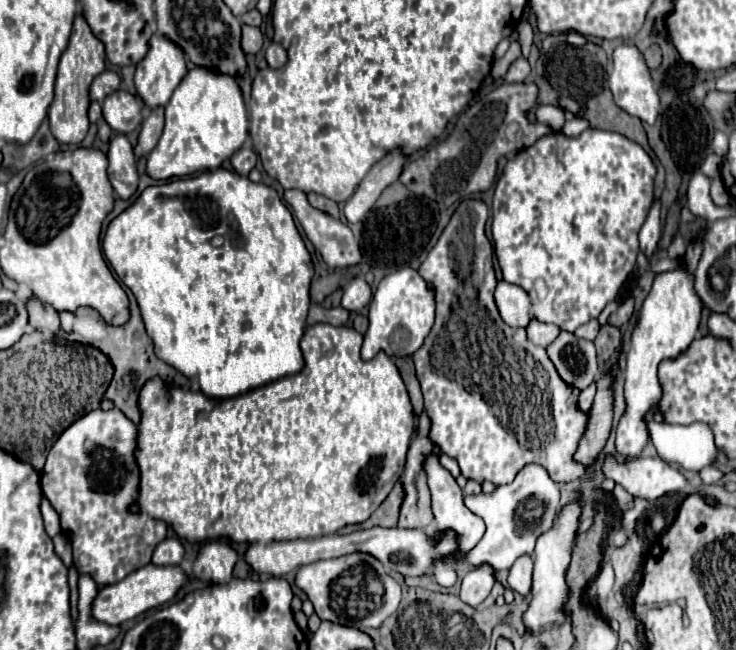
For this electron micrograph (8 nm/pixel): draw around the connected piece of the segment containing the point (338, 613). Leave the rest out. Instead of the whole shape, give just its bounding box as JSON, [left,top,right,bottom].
[296,552,400,628]

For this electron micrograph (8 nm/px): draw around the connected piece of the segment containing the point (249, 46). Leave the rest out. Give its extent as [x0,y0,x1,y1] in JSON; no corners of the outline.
[242,24,264,54]

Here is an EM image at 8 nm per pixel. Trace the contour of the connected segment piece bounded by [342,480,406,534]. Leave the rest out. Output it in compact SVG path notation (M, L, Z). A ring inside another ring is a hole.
M402 480L396 482L396 486L392 488L392 494L388 494L388 498L380 504L380 508L372 514L372 518L368 518L366 522L362 524L356 524L356 526L350 526L350 528L344 528L342 534L346 530L366 530L366 528L372 528L372 526L382 526L382 528L394 528L398 526L398 516L400 516L400 508L402 508L402 502L404 502L404 486L400 486Z

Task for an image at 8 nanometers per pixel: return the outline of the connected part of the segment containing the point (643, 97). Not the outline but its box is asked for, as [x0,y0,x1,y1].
[610,44,660,124]

